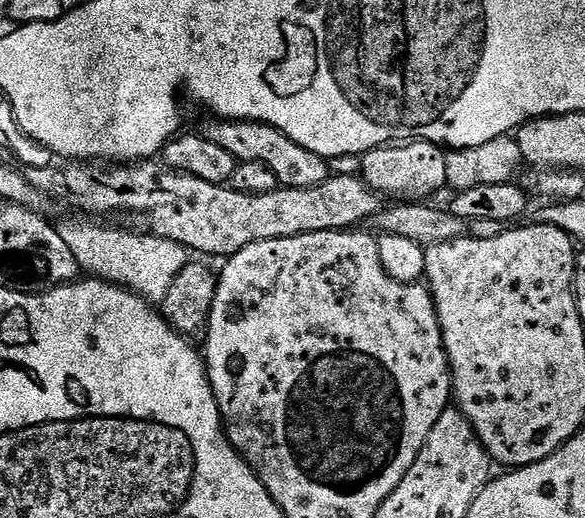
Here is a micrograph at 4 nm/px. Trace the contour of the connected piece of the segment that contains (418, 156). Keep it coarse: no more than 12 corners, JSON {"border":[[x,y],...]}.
{"border":[[383,145],[359,158],[375,193],[404,203],[447,186],[445,150]]}

